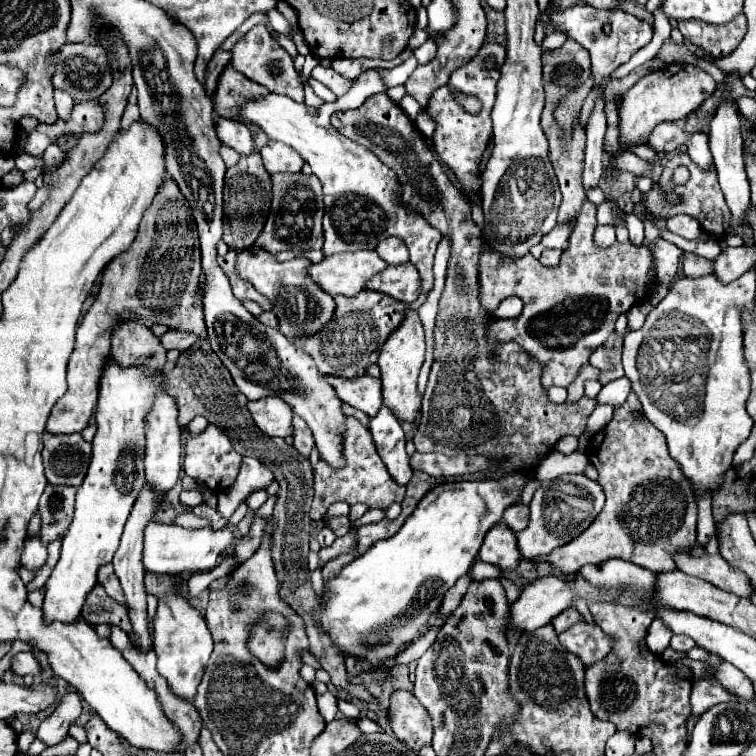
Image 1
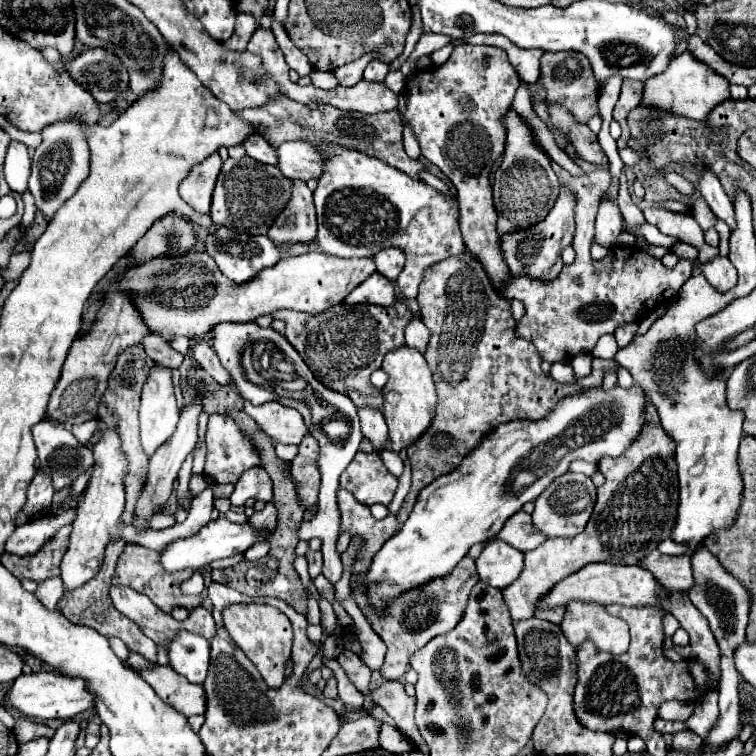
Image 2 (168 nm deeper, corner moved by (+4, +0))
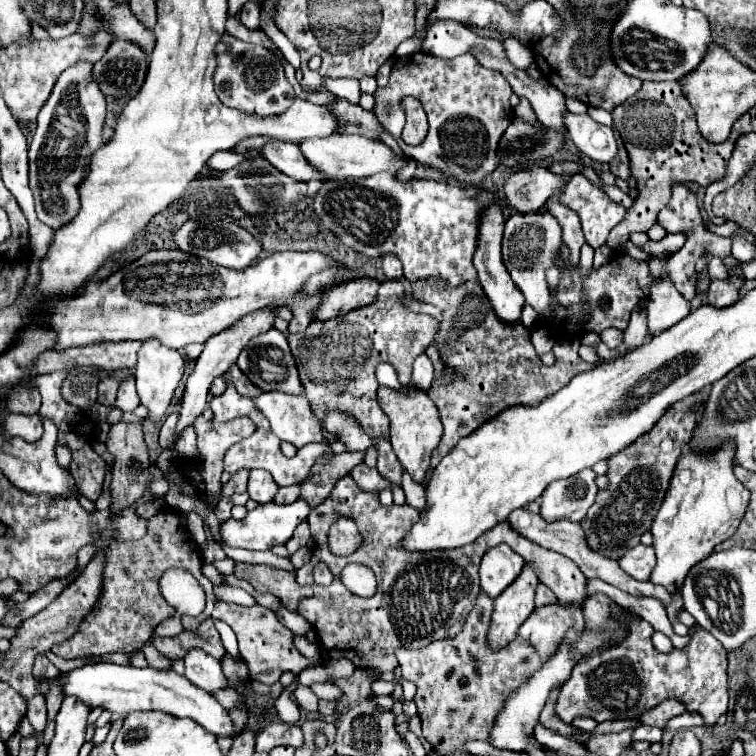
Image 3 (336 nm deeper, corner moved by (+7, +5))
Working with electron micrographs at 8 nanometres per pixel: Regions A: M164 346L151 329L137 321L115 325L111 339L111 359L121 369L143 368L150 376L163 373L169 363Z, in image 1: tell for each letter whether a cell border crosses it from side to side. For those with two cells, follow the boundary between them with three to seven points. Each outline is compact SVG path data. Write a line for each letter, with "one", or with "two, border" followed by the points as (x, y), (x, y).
A: one

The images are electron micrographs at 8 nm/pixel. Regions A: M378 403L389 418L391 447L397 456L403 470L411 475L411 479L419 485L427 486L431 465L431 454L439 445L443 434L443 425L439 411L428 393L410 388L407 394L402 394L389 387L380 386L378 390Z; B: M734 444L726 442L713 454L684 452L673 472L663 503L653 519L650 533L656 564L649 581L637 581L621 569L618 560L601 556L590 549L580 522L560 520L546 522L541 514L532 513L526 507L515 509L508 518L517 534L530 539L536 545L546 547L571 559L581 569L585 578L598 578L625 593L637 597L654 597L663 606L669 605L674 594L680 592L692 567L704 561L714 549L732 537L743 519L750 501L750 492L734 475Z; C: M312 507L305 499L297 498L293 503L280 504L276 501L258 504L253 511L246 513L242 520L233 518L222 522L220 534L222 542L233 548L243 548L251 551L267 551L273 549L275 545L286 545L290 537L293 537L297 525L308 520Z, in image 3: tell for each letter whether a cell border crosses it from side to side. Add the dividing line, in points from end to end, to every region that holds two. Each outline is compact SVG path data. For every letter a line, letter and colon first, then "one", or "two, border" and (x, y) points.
A: one
B: two, border (649, 581), (661, 585), (673, 594)
C: one

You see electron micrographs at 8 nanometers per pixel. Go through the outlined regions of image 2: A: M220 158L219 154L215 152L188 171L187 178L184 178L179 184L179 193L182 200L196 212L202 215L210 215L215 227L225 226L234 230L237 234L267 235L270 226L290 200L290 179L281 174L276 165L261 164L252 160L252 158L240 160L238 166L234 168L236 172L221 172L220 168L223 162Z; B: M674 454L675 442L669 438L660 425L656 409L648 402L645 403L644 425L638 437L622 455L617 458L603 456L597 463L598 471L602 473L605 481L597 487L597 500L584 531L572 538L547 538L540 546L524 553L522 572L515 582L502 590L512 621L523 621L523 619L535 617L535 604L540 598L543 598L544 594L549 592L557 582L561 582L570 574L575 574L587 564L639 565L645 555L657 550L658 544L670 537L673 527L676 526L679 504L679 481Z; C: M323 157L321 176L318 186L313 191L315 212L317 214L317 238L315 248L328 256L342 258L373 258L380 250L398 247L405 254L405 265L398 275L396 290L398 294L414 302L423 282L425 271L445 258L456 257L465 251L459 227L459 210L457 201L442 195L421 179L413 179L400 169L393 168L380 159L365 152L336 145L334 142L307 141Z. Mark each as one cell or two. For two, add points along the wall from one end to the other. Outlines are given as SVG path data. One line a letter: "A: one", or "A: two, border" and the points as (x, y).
A: two, border (220, 171), (214, 182), (209, 214)
B: one
C: one

